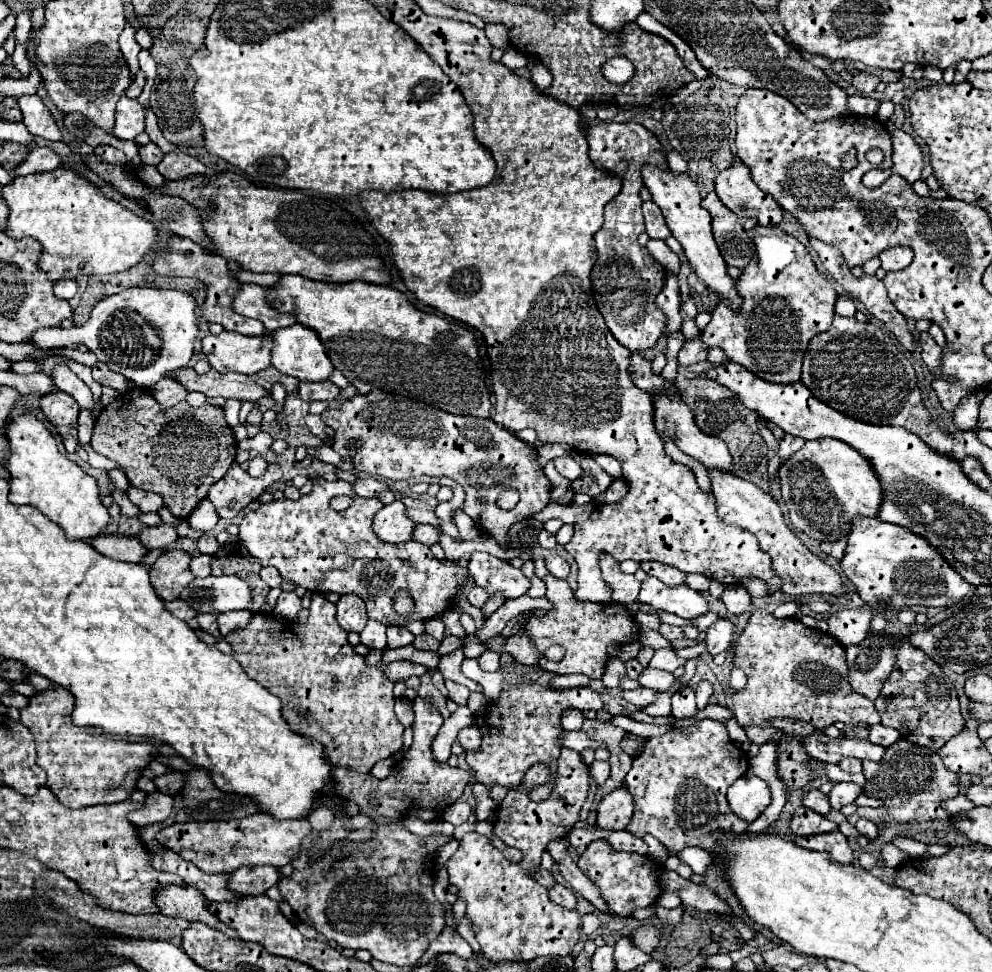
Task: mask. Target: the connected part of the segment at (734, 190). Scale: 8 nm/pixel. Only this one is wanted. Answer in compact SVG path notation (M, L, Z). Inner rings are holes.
M735 162L715 178L715 192L731 212L753 216L761 226L775 226L783 218L781 206L759 190L743 162Z

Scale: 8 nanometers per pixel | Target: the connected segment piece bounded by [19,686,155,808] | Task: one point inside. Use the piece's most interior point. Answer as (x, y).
(82, 770)

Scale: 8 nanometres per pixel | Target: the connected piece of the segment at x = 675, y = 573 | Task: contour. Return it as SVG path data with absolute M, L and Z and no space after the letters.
M641 562L639 564L649 576L659 578L663 584L667 586L679 586L685 582L685 572L679 572L677 568L671 568L667 564L659 564L659 562Z

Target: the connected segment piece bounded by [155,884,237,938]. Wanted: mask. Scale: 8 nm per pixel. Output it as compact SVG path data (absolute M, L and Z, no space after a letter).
M161 886L155 892L155 906L159 908L159 912L163 916L173 916L173 918L185 918L189 922L203 922L213 930L219 930L227 936L237 938L235 930L225 928L223 922L217 920L217 916L213 916L207 910L207 900L203 898L201 892L197 892L197 888L191 886Z

